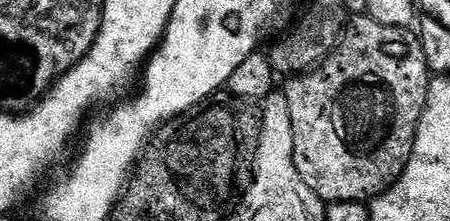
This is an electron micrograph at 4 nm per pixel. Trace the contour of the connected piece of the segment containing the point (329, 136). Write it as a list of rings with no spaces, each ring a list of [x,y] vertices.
[[[359,17],[348,26],[342,43],[318,67],[286,80],[285,94],[289,105],[289,113],[291,114],[291,124],[293,125],[295,168],[297,173],[301,173],[301,181],[305,181],[305,185],[309,185],[309,189],[315,195],[316,200],[322,201],[324,199],[324,204],[327,205],[363,203],[374,199],[376,195],[383,194],[388,187],[394,185],[403,176],[407,161],[411,157],[411,150],[415,148],[415,130],[419,128],[419,122],[427,104],[427,91],[431,87],[432,78],[431,72],[427,70],[425,49],[421,49],[421,41],[414,30],[381,25],[373,18]]]

